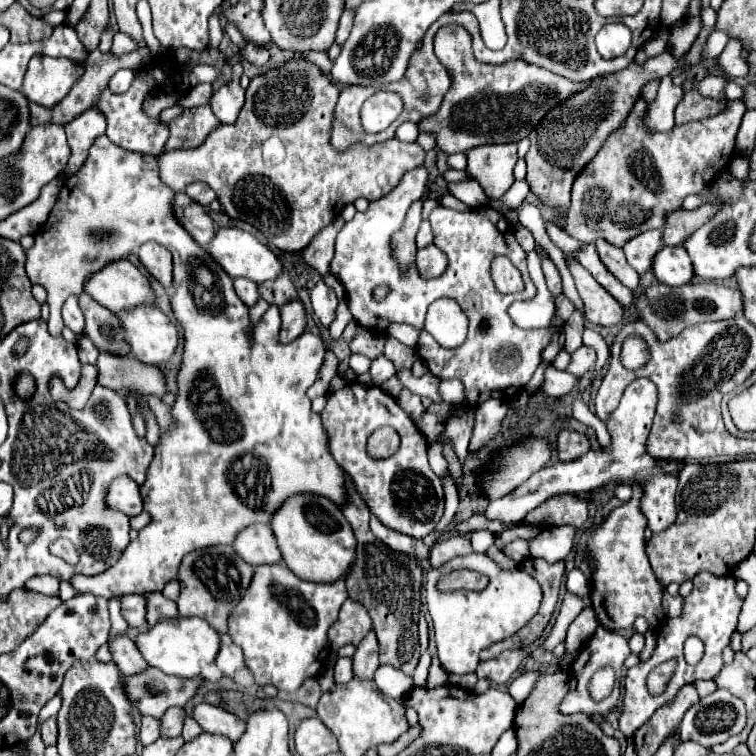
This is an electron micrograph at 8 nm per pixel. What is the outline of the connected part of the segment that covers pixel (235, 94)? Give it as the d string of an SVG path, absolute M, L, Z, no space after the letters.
M235 65L231 81L223 89L219 89L211 95L211 109L221 123L233 123L243 107L245 91L239 85L241 73L243 73L243 67Z

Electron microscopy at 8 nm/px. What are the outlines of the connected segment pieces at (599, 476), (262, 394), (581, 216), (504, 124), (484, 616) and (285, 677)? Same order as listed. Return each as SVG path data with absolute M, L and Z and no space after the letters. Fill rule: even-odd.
M649 379L633 381L625 389L619 407L611 413L611 417L607 421L607 429L613 439L611 453L605 453L599 449L599 451L589 451L587 455L583 455L575 461L569 461L569 463L555 461L555 463L547 465L545 469L539 469L537 473L533 473L533 477L529 477L529 481L525 481L523 485L513 489L513 493L507 493L505 497L491 501L489 507L485 509L485 515L489 519L499 519L503 523L523 521L529 511L533 511L535 507L539 507L553 495L589 493L595 487L609 483L609 481L639 481L645 489L641 507L643 507L643 513L647 515L651 533L661 533L661 531L669 529L677 521L677 509L675 509L677 477L661 473L657 469L657 461L653 457L649 457L645 451L645 439L647 439L651 423L653 423L655 403L657 403L657 389Z
M101 135L101 137L97 137L97 141L93 143L93 147L89 149L89 157L87 157L87 161L85 161L85 165L83 165L75 175L71 175L71 177L65 181L65 185L63 185L63 189L61 189L61 193L59 193L59 201L55 203L53 211L49 213L47 225L41 227L41 233L35 233L35 245L27 251L27 275L29 275L31 283L37 283L37 285L45 287L45 291L47 291L47 303L49 303L49 307L51 307L51 317L49 317L47 325L49 325L49 331L51 331L53 335L55 335L55 333L59 335L61 329L63 329L61 307L63 307L65 299L67 299L69 295L79 295L79 293L83 291L83 283L85 283L87 275L91 275L91 273L95 273L95 271L99 271L101 267L107 265L107 239L111 239L111 237L149 237L149 239L157 239L159 243L161 243L161 241L167 241L167 243L161 243L161 245L165 245L165 247L173 253L173 289L175 289L175 293L173 293L173 297L171 297L171 309L173 309L173 315L175 315L175 319L179 321L179 325L181 325L181 329L183 329L183 341L185 341L185 343L183 343L183 363L181 363L179 375L177 375L177 397L175 397L175 403L171 405L173 425L171 425L169 431L165 431L165 433L159 435L159 443L155 445L155 455L153 455L153 461L151 461L151 465L149 465L149 473L147 473L145 485L141 485L143 509L151 515L151 523L145 525L145 527L139 531L137 541L131 541L131 543L127 545L125 553L119 557L119 561L117 561L113 567L109 567L105 573L99 573L99 575L95 575L95 577L85 577L85 575L79 575L79 573L77 573L77 575L73 575L73 581L71 581L71 585L73 585L77 591L81 591L81 593L89 591L89 593L93 593L93 595L107 597L107 599L113 597L113 595L123 597L123 595L127 595L127 593L161 591L167 581L177 579L177 567L179 567L179 563L181 563L181 559L183 559L185 553L197 551L197 549L205 549L205 547L213 547L213 545L231 545L239 529L243 529L243 527L247 527L247 525L251 525L251 523L265 523L265 525L267 525L269 519L271 519L271 515L275 513L275 509L277 509L277 507L281 505L281 501L285 501L289 495L295 495L295 493L317 493L317 495L329 497L331 501L335 501L335 503L339 503L339 505L345 501L345 473L343 473L341 467L333 461L333 457L331 457L331 453L329 453L329 449L327 449L327 437L325 437L325 433L323 433L323 429L321 429L321 417L311 411L311 399L305 395L307 387L313 385L313 381L317 379L317 373L319 373L319 369L321 369L321 365L323 365L323 359L325 359L325 343L321 345L321 337L319 337L319 335L313 335L313 333L305 331L305 333L303 333L301 337L297 337L293 343L283 345L283 343L279 341L281 319L279 319L279 309L277 309L277 305L271 305L271 307L265 311L265 315L261 317L261 321L255 325L255 343L253 343L253 327L251 327L251 321L249 321L249 311L247 311L247 307L243 305L243 301L237 297L237 293L235 293L235 289L233 289L231 277L221 269L221 265L217 265L217 263L205 253L205 249L201 249L201 247L189 237L189 233L185 233L185 229L183 229L183 227L179 225L179 221L173 217L171 201L173 201L173 191L159 179L159 171L157 171L157 161L155 161L155 157L149 157L149 155L145 155L145 153L125 151L125 149L121 149L119 145L113 145L113 141L109 141L109 137ZM195 261L197 261L199 267L207 267L207 269L213 273L213 277L215 277L213 291L207 291L207 289L205 289L207 295L201 293L199 297L195 297L195 287L199 287L199 285L197 285L197 277L195 277ZM199 373L209 373L209 375L215 379L217 393L219 393L219 403L225 403L225 411L223 411L223 413L225 413L225 421L223 421L219 427L215 427L215 429L211 427L211 431L209 431L209 427L203 423L203 419L199 419L199 415L193 411L193 407L191 407L191 403L189 403L189 391L191 391L191 387L193 387L193 381L199 377Z
M639 99L625 125L607 137L603 149L577 175L571 205L563 215L533 193L525 197L525 203L535 205L545 221L565 229L581 243L603 237L621 247L643 231L663 229L667 211L681 209L689 193L701 193L731 163L745 103L739 99L727 101L725 113L679 125L667 133L653 133L645 127L645 107L645 99Z
M459 25L439 29L435 35L435 53L447 69L455 71L455 81L447 91L441 109L433 117L425 117L425 133L433 133L437 149L447 155L463 153L487 143L517 143L533 131L551 107L587 85L567 81L519 59L503 65L483 65L475 61L471 37Z
M469 553L465 557L455 557L441 567L429 567L425 573L427 579L427 607L433 619L437 653L443 669L447 673L473 673L479 663L479 653L489 645L515 635L527 621L539 611L541 603L541 587L539 583L521 569L501 569L489 555L485 553ZM451 569L473 569L489 577L489 585L483 591L455 591L443 595L437 591L437 579L441 573L449 573Z
M273 563L273 565L259 565L255 567L253 581L245 593L245 597L237 603L233 613L229 615L229 635L233 641L243 649L245 665L251 669L257 685L275 685L281 691L297 691L299 685L307 677L319 675L323 663L327 661L327 629L337 619L339 607L347 599L345 579L333 581L333 583L311 583L303 581L297 575L293 575L287 565Z

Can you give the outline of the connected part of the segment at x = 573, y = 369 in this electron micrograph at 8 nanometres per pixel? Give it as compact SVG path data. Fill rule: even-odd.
M583 345L571 355L571 363L569 363L567 371L581 377L581 365L587 365L587 369L589 369L593 363L595 363L595 351L591 347Z

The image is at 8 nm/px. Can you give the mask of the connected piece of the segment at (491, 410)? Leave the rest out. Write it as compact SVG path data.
M489 399L475 409L475 427L469 441L471 455L477 453L481 447L485 447L501 431L501 421L505 419L507 411L509 411L507 403L499 399Z

